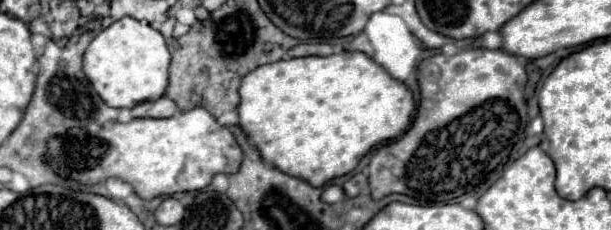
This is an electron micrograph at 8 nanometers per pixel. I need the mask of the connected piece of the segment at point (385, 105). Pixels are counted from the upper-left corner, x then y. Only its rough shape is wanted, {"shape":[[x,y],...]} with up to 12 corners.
{"shape":[[361,51],[241,81],[263,159],[321,187],[403,135],[409,87]]}

